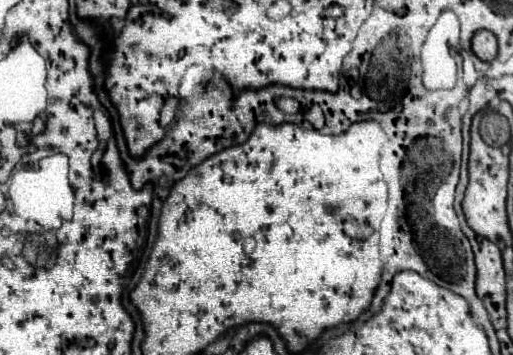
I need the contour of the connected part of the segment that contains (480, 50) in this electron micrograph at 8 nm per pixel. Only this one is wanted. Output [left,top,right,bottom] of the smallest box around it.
[473,31,497,63]

